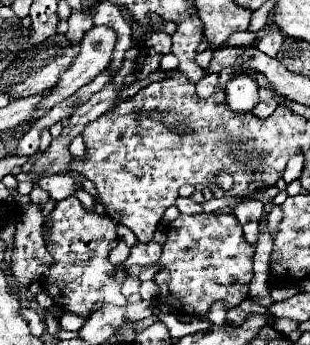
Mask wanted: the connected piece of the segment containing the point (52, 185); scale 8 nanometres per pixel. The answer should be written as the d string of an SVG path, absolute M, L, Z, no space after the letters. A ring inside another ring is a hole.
M50 175L50 177L42 177L38 181L38 185L42 189L46 189L50 193L50 197L56 199L56 201L62 201L62 199L70 197L72 193L76 193L78 189L82 189L82 183L76 181L70 175Z

